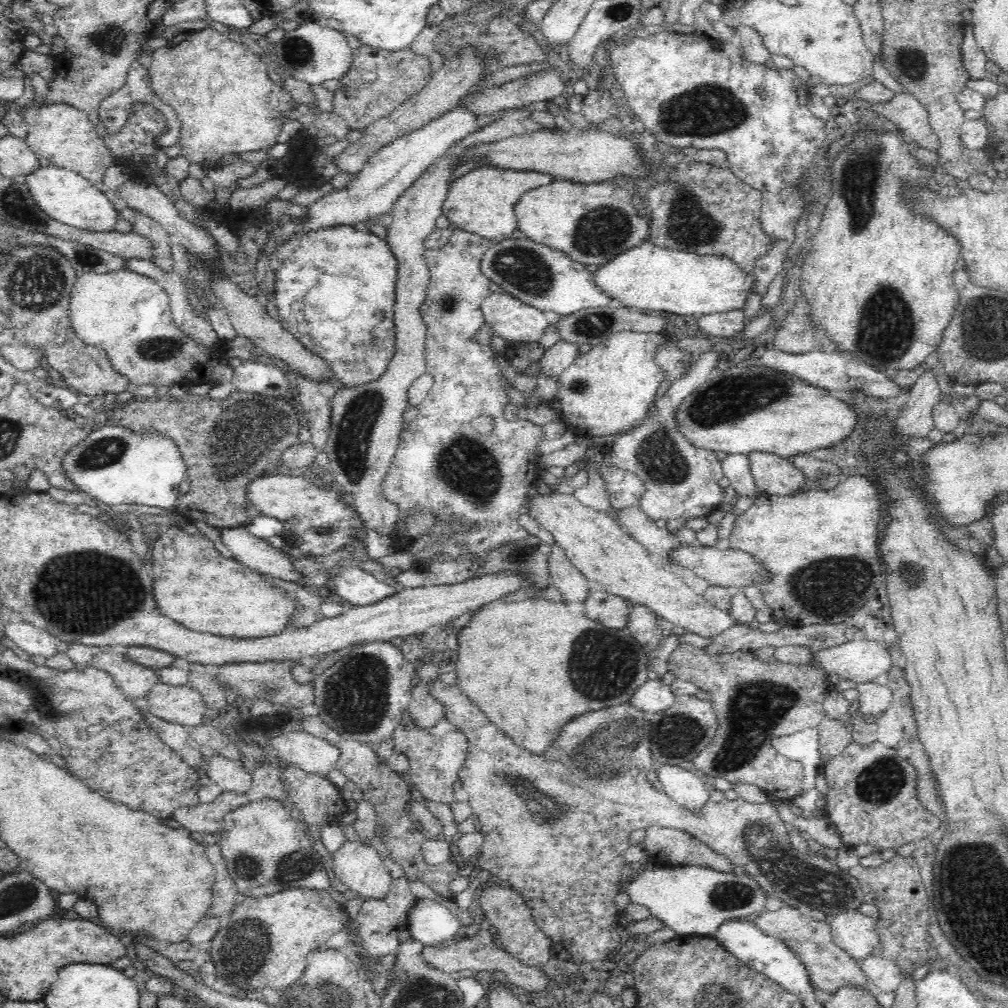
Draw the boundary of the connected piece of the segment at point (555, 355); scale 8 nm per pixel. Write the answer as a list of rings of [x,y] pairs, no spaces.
[[[560,340],[550,350],[544,352],[536,367],[541,376],[554,378],[561,376],[580,355],[580,345]]]

